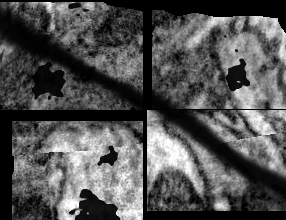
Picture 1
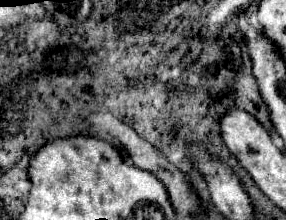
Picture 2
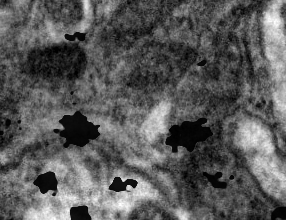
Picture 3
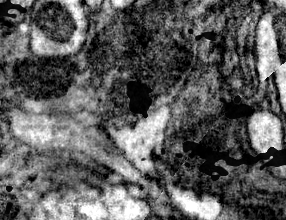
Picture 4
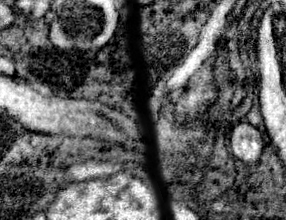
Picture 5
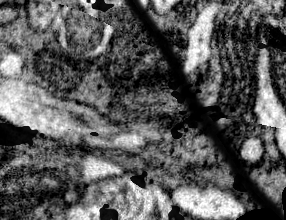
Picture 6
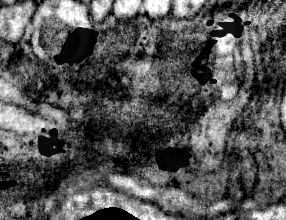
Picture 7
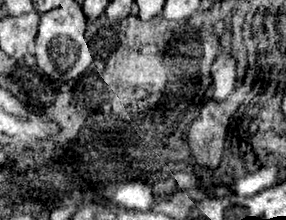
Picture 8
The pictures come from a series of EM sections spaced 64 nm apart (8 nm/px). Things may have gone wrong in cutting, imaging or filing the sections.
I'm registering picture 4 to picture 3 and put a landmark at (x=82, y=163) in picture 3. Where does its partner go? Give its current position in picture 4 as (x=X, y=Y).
(x=75, y=173)

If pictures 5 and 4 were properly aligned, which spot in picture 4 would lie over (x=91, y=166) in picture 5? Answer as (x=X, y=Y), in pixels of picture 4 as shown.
(x=66, y=179)

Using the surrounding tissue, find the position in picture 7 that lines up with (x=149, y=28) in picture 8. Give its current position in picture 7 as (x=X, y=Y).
(x=154, y=37)

